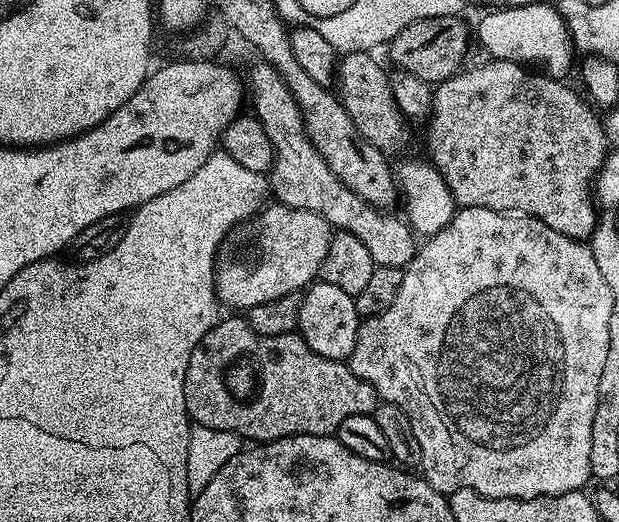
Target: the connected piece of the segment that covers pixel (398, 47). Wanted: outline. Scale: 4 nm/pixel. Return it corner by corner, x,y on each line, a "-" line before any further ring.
438,16
418,20
402,28
402,32
398,32
398,36
394,36
386,46
386,51
392,57
391,65
397,70
406,71
410,76
418,76
418,80
426,80
429,84
439,84
454,77
465,65
464,57
468,54
470,26
464,21
463,17

